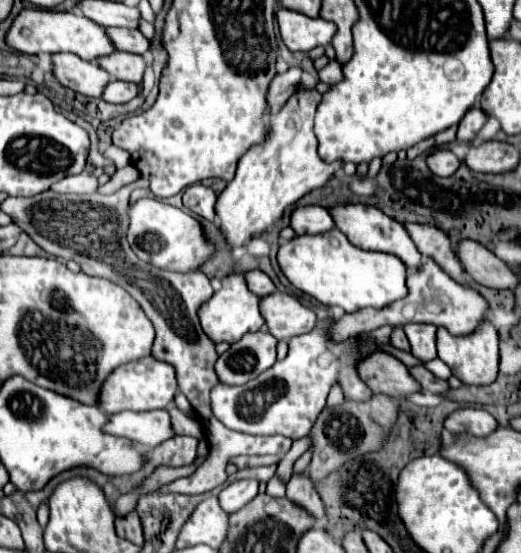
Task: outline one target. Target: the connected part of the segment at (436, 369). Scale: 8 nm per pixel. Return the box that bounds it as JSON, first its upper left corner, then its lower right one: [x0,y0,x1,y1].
[424,357,452,379]

